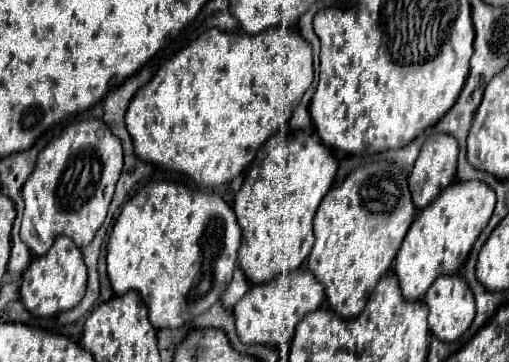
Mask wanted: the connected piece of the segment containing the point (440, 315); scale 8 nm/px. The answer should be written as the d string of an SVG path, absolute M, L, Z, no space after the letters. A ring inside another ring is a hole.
M440 276L432 288L428 288L424 300L430 308L430 330L442 342L452 342L470 328L476 304L472 290L460 276Z

